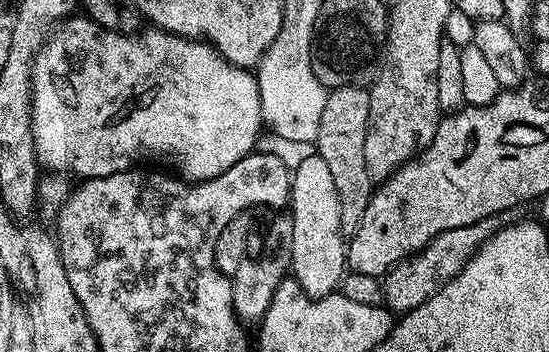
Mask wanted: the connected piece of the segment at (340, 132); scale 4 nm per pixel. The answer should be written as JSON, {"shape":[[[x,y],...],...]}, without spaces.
{"shape":[[[342,86],[330,91],[325,100],[325,108],[321,112],[321,128],[317,139],[317,153],[329,164],[329,173],[333,176],[333,184],[337,184],[337,196],[341,204],[341,220],[337,224],[344,235],[350,236],[361,224],[361,216],[365,216],[365,208],[373,193],[373,180],[365,166],[365,132],[371,107],[370,93],[361,86]]]}

